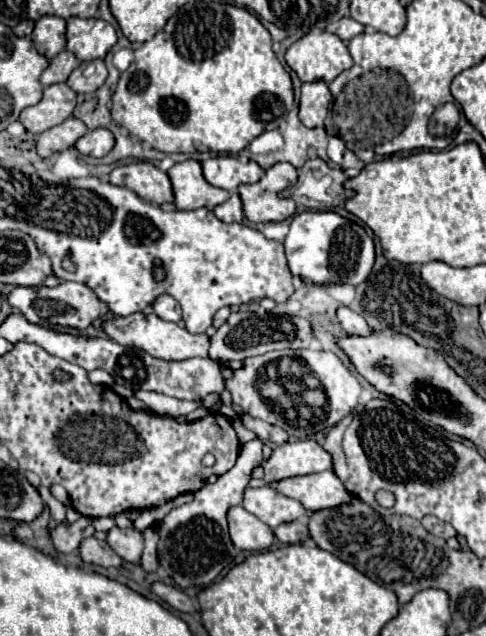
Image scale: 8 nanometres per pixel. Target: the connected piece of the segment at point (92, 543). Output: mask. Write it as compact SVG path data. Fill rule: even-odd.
M88 537L82 541L80 557L86 563L94 563L100 567L120 567L122 565L122 559L108 547L108 543L96 537Z

